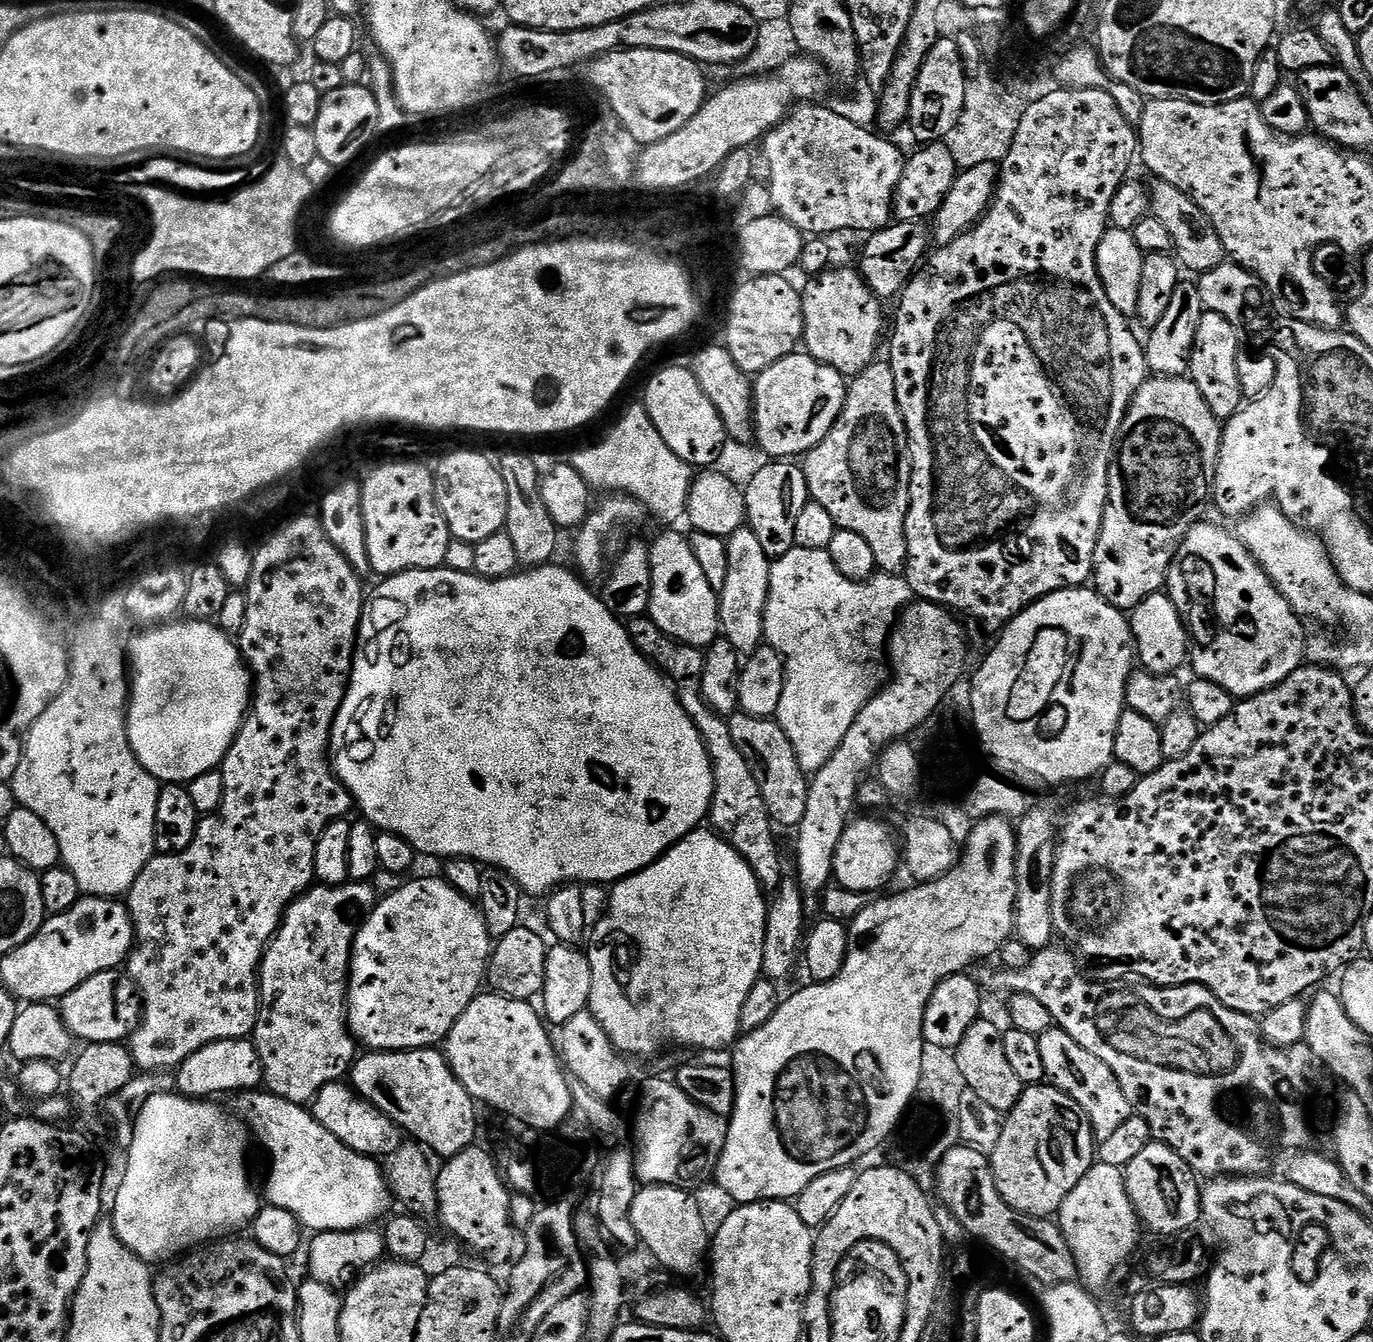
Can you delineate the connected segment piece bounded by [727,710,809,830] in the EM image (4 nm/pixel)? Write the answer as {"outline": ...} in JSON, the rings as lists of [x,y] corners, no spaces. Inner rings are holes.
{"outline":[[[739,710],[727,717],[727,721],[734,746],[738,746],[738,750],[742,750],[742,758],[750,762],[750,771],[758,782],[758,790],[762,790],[762,798],[766,802],[773,825],[789,830],[799,828],[802,814],[806,814],[809,777],[802,766],[798,766],[798,754],[794,754],[794,746],[790,746],[786,730],[782,730],[782,726],[774,718],[754,718]]]}

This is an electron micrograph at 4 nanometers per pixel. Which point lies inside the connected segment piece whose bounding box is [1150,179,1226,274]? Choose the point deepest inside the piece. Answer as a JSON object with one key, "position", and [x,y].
{"position":[1195,244]}

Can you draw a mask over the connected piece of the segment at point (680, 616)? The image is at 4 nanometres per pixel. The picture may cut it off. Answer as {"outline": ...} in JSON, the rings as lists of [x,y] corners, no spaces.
{"outline":[[[664,530],[656,541],[651,541],[648,550],[648,561],[652,567],[652,593],[647,615],[651,616],[661,630],[670,634],[670,638],[706,650],[721,635],[718,593],[712,589],[710,582],[706,582],[706,577],[702,574],[702,566],[694,559],[694,550],[690,550],[688,536],[685,533],[672,531],[676,530]]]}

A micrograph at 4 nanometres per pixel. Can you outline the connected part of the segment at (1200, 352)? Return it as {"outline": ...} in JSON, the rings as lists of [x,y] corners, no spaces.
{"outline":[[[1205,310],[1202,322],[1198,322],[1192,359],[1188,362],[1187,375],[1194,382],[1194,386],[1198,386],[1202,398],[1206,398],[1206,406],[1210,406],[1212,413],[1221,422],[1226,422],[1235,416],[1246,400],[1238,382],[1238,354],[1242,341],[1236,332],[1239,332],[1237,325],[1222,318],[1222,314]]]}

